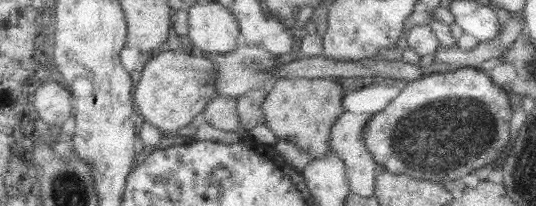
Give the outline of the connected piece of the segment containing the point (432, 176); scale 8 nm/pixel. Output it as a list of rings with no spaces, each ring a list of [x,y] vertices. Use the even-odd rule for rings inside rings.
[[[477,67],[435,72],[409,81],[405,88],[399,92],[399,95],[383,111],[379,110],[373,113],[364,131],[364,142],[369,153],[373,156],[374,162],[377,165],[381,165],[384,170],[439,184],[443,179],[459,179],[469,173],[473,173],[475,169],[479,169],[488,163],[493,163],[499,157],[499,153],[502,153],[508,145],[510,138],[509,121],[512,118],[512,112],[507,92],[496,83],[493,83],[493,80],[485,72],[479,71]]]

